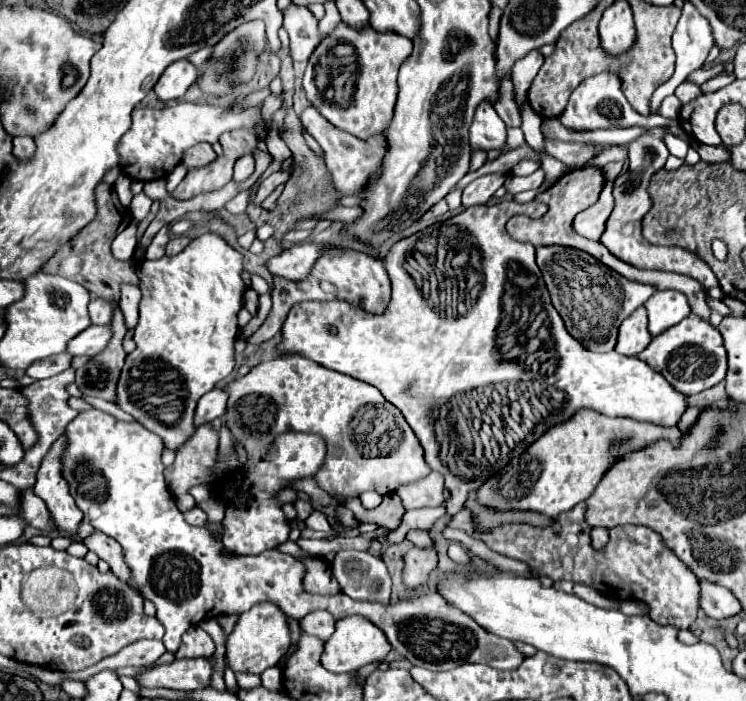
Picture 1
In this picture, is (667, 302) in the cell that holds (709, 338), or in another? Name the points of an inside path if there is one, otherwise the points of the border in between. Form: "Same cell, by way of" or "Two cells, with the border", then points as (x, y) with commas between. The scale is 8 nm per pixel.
Two cells, with the border (652, 337), (658, 336), (661, 332), (671, 328), (671, 326), (676, 326), (692, 313)

